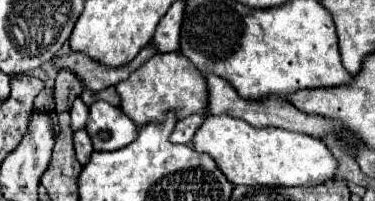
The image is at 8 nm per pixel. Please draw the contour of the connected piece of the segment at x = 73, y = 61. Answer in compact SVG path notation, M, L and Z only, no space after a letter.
M146 46L136 56L136 60L130 62L130 66L124 66L120 70L96 64L92 58L88 58L88 56L80 54L80 52L74 52L74 54L64 56L64 58L54 58L52 64L56 66L58 72L60 70L70 70L72 74L76 74L84 82L84 86L88 90L102 90L102 88L118 84L120 80L126 80L138 66L142 66L142 62L146 62L154 54L156 54L156 50L152 46Z

